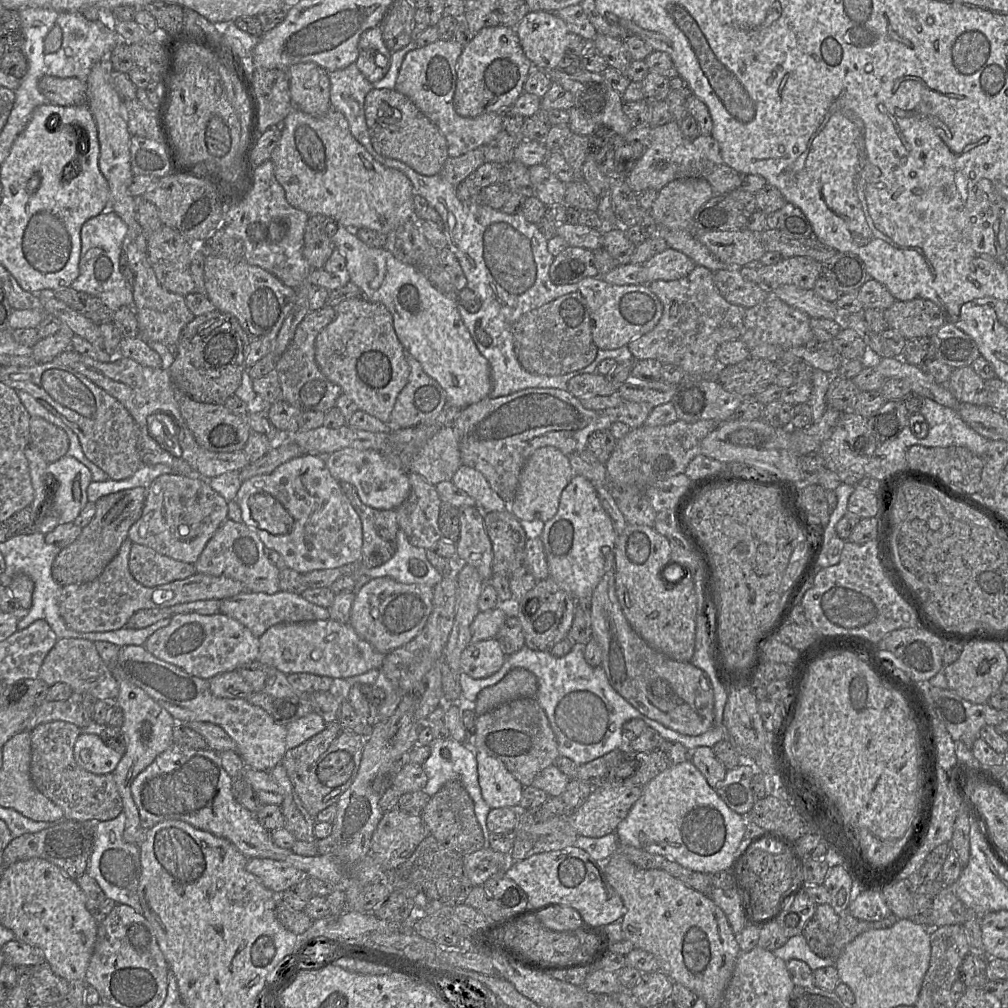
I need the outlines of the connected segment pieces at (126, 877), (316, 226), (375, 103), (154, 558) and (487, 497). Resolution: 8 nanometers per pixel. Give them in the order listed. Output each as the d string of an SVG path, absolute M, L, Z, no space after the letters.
M120 813L115 819L103 822L79 822L89 824L93 833L94 846L86 873L96 880L108 899L117 904L126 904L142 914L138 896L138 884L141 874L140 846L123 839L126 816Z
M322 214L309 217L305 232L302 254L312 269L321 269L331 256L335 247L326 232L326 225L335 222Z
M372 89L364 101L365 120L373 148L384 157L399 160L421 175L436 175L447 160L447 141L439 129L405 95L395 89Z
M132 543L128 567L134 579L145 587L182 580L196 573L194 564L181 562L137 543Z
M460 465L451 481L472 497L476 507L483 512L498 512L509 508L509 504L490 487L483 474L474 468Z

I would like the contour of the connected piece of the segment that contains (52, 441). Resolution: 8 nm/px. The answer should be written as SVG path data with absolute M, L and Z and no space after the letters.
M31 417L30 445L35 446L49 464L67 454L69 441L61 428L42 418Z

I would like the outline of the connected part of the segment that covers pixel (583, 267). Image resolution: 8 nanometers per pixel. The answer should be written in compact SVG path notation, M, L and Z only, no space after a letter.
M567 247L562 250L549 268L549 277L555 285L577 284L586 277L598 276L593 252L579 248Z

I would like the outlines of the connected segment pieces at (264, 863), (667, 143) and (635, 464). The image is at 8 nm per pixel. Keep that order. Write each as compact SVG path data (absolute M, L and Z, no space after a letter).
M264 858L248 859L246 870L274 893L282 893L302 879L310 877L287 863Z
M668 122L659 127L653 127L650 142L637 160L632 171L626 177L625 182L634 193L644 190L655 190L659 192L668 183L685 178L700 178L706 180L712 187L715 195L725 195L740 188L743 175L729 167L722 159L720 146L711 135L699 135L694 140L686 139L679 128L679 122Z
M718 420L675 422L662 426L645 426L630 429L618 439L615 448L605 464L607 488L627 524L654 527L657 512L645 495L645 488L660 480L682 474L690 461L700 454L700 444L708 433L721 423Z

